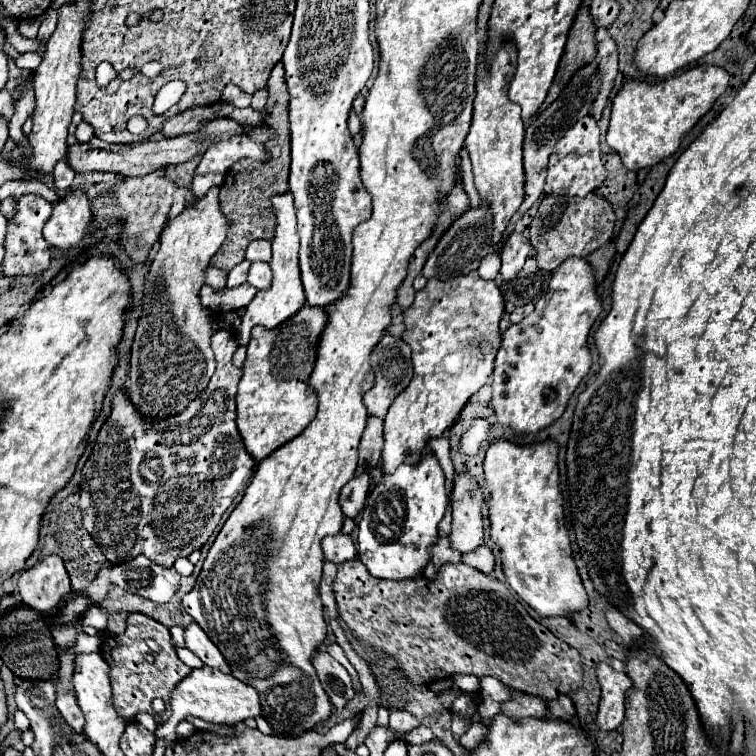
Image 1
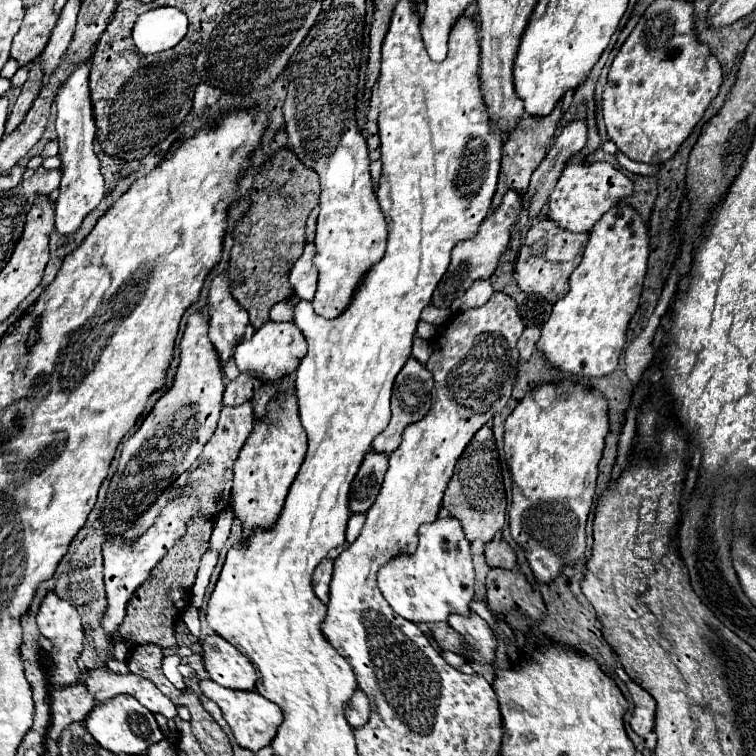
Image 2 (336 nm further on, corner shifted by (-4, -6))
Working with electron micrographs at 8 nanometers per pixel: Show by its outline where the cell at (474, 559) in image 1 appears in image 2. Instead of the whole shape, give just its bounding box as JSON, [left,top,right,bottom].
[484,540,516,568]

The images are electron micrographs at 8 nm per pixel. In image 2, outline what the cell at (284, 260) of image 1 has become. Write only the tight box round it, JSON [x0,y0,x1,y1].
[234,322,306,380]

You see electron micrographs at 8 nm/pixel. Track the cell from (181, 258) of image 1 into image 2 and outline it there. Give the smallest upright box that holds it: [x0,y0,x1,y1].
[104,310,226,536]

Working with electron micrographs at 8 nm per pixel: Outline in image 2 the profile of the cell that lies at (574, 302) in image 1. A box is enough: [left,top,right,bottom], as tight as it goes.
[536,202,648,378]

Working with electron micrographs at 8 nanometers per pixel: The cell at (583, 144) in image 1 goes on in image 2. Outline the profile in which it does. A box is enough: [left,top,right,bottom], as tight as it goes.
[548,162,634,232]

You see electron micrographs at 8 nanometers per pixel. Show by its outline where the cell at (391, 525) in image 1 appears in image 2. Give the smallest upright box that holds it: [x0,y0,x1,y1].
[378,516,474,622]

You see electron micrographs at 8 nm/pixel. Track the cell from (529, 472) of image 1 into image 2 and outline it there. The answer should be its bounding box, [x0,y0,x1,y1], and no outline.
[504,382,608,584]

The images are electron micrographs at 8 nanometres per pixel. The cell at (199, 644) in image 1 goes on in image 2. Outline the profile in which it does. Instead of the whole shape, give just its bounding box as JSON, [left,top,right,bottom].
[202,634,258,690]

